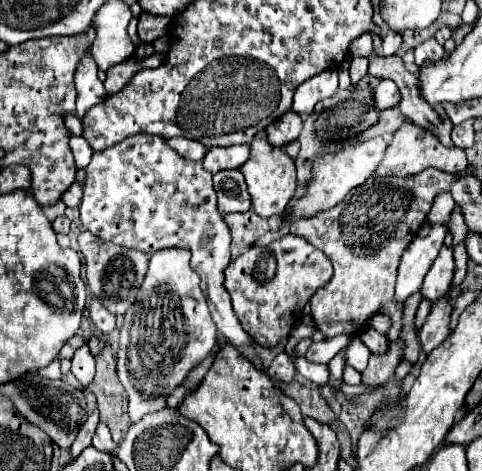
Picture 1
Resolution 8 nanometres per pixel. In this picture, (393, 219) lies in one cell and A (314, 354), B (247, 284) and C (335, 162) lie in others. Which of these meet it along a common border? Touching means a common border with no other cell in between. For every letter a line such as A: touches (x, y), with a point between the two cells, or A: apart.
A: touches (337, 336)
B: touches (323, 253)
C: touches (334, 205)

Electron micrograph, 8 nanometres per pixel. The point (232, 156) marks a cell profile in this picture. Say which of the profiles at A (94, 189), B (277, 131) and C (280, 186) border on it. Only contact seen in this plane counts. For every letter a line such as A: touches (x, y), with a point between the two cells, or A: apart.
A: touches (205, 168)
B: apart
C: touches (246, 159)

